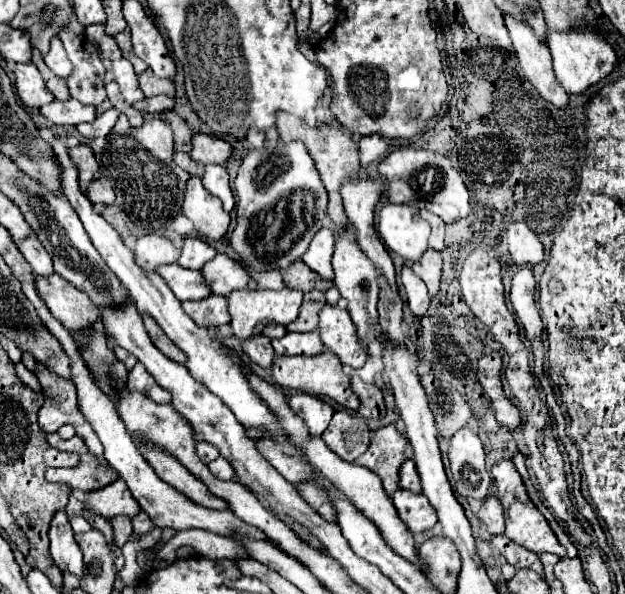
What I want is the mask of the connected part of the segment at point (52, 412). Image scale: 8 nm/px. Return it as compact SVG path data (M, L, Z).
M40 367L38 371L40 371L38 379L42 385L42 395L44 395L44 405L38 411L38 423L42 425L42 429L48 433L54 433L62 425L74 425L78 431L78 437L84 439L90 455L104 459L102 443L98 441L98 435L94 433L94 429L90 429L90 423L86 421L86 417L82 417L78 409L74 385L58 379L44 367Z

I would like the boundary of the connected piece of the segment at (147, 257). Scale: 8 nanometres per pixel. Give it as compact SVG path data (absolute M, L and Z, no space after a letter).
M160 235L140 237L134 247L134 261L146 271L152 271L164 263L174 263L178 255L180 255L180 249Z

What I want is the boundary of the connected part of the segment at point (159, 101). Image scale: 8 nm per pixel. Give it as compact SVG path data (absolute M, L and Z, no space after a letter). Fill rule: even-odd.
M156 95L152 99L142 99L140 103L134 105L136 109L140 109L142 113L160 113L160 111L166 111L166 109L172 109L174 107L174 99L166 97L166 95Z

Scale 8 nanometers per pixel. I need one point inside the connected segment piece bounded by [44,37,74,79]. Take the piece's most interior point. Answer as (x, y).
(59, 63)

